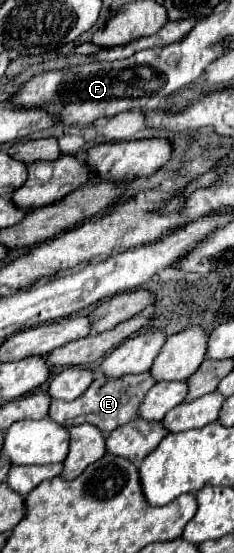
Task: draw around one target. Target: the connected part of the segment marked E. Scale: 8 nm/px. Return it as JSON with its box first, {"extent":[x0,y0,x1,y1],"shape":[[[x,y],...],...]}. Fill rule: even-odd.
{"extent":[48,372,156,434],"shape":[[[142,372],[142,374],[126,374],[122,378],[106,378],[104,374],[98,374],[96,380],[92,382],[92,386],[76,400],[72,402],[64,402],[64,400],[54,400],[50,404],[50,412],[48,416],[58,422],[60,426],[78,426],[78,424],[94,424],[98,426],[102,432],[110,434],[114,428],[124,426],[132,420],[138,418],[138,410],[140,410],[140,402],[144,400],[144,396],[148,394],[148,390],[156,384],[156,378],[150,372]]]}

